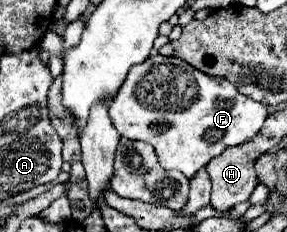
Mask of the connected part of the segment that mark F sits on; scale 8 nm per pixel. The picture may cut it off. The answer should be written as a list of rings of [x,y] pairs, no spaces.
[[[157,54],[129,70],[109,106],[109,116],[119,136],[151,144],[163,168],[175,168],[191,180],[225,148],[253,140],[267,118],[267,108],[239,94],[225,78],[203,74],[179,58]]]

